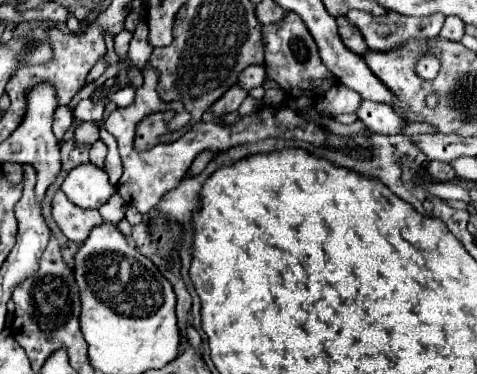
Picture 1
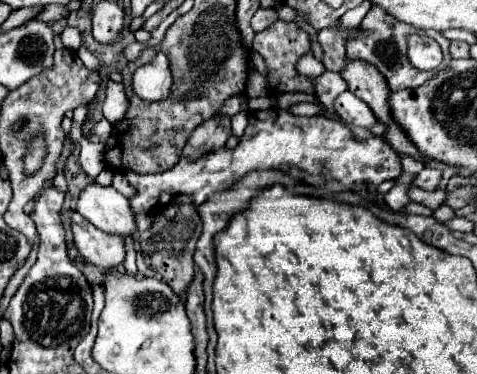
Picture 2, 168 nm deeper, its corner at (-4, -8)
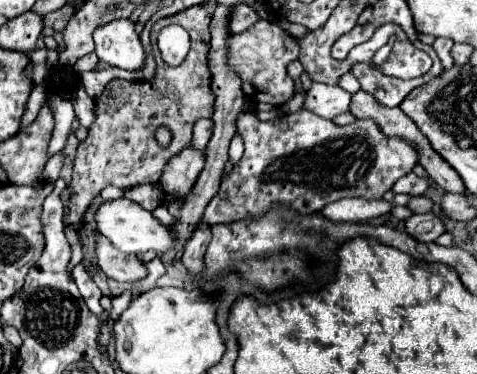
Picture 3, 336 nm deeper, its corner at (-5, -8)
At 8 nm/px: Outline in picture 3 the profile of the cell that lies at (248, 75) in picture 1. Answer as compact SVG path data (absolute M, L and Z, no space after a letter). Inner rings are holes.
M201 118L197 120L195 128L193 128L193 140L191 144L195 148L205 148L209 138L211 138L211 132L213 132L213 120L211 118Z

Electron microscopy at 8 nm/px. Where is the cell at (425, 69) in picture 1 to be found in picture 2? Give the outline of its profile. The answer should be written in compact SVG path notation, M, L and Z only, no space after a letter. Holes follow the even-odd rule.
M372 6L372 8L370 8L370 12L364 16L364 20L362 20L362 24L360 24L360 30L362 30L364 34L348 42L346 58L348 58L348 60L362 60L362 62L368 62L368 64L376 66L376 68L382 72L382 76L386 78L388 88L390 88L392 92L404 90L404 88L418 88L418 86L424 84L428 78L432 78L434 74L438 74L440 70L444 70L444 68L450 64L450 60L452 60L452 56L450 56L450 52L448 52L448 40L446 40L442 34L438 34L438 32L422 32L422 34L428 34L430 38L434 38L434 40L440 44L444 58L442 58L442 62L440 62L440 66L438 66L436 70L432 70L432 72L416 72L416 68L412 68L412 66L408 64L408 58L406 58L406 38L408 38L408 34L412 34L412 32L418 34L418 30L412 28L410 24L404 24L404 22L396 20L394 16L390 16L388 12L384 12L380 6Z

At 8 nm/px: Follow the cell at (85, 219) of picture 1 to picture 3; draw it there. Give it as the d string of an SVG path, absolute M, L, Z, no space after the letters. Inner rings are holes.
M95 232L95 252L97 252L97 264L99 268L117 282L137 282L147 276L147 270L143 262L137 256L129 256L113 248L109 240Z

